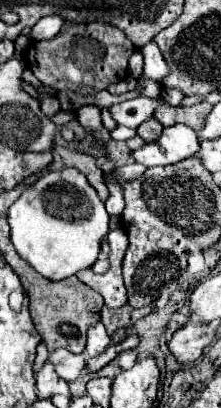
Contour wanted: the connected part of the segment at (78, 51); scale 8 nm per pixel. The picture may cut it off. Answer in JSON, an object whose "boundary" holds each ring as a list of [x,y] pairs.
{"boundary":[[[65,21],[61,31],[53,39],[41,39],[29,45],[27,63],[33,75],[45,87],[73,89],[77,93],[91,95],[127,77],[127,59],[131,57],[133,51],[135,51],[135,45],[125,37],[125,33],[109,23]]]}

